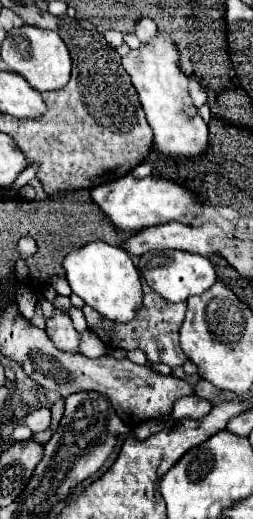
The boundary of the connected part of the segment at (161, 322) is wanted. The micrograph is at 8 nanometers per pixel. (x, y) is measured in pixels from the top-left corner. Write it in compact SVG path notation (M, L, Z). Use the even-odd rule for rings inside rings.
M145 293L143 297L143 307L139 309L137 317L131 323L115 323L115 321L107 321L105 317L101 317L95 309L91 309L89 305L83 307L83 315L87 319L87 329L97 333L99 339L113 349L125 349L125 351L133 351L133 349L141 349L149 363L165 363L169 367L179 367L187 361L185 353L179 347L179 329L181 323L185 319L185 303L169 303L165 299L161 299L161 295L157 293Z

